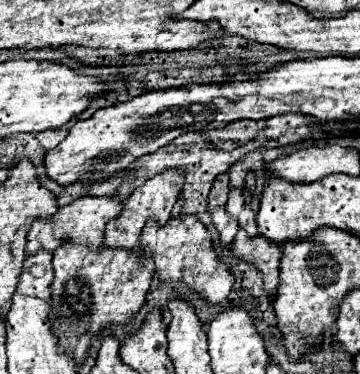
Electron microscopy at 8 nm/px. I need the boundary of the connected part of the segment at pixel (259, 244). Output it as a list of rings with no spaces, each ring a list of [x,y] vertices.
[[[240,228],[234,242],[232,242],[232,256],[240,258],[248,264],[254,264],[264,280],[264,292],[268,296],[276,294],[278,286],[278,264],[282,258],[280,246],[256,236],[248,238],[248,234]]]

